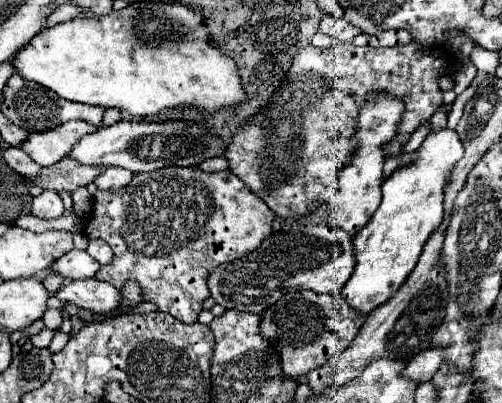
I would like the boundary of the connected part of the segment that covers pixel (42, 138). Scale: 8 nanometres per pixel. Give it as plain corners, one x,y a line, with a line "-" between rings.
66,121
56,129
30,133
28,139
22,141
18,147
26,151
36,163
52,165
66,157
66,151
70,151
70,147
74,145
74,139
80,139
82,135
96,129
98,127
90,127
86,121

